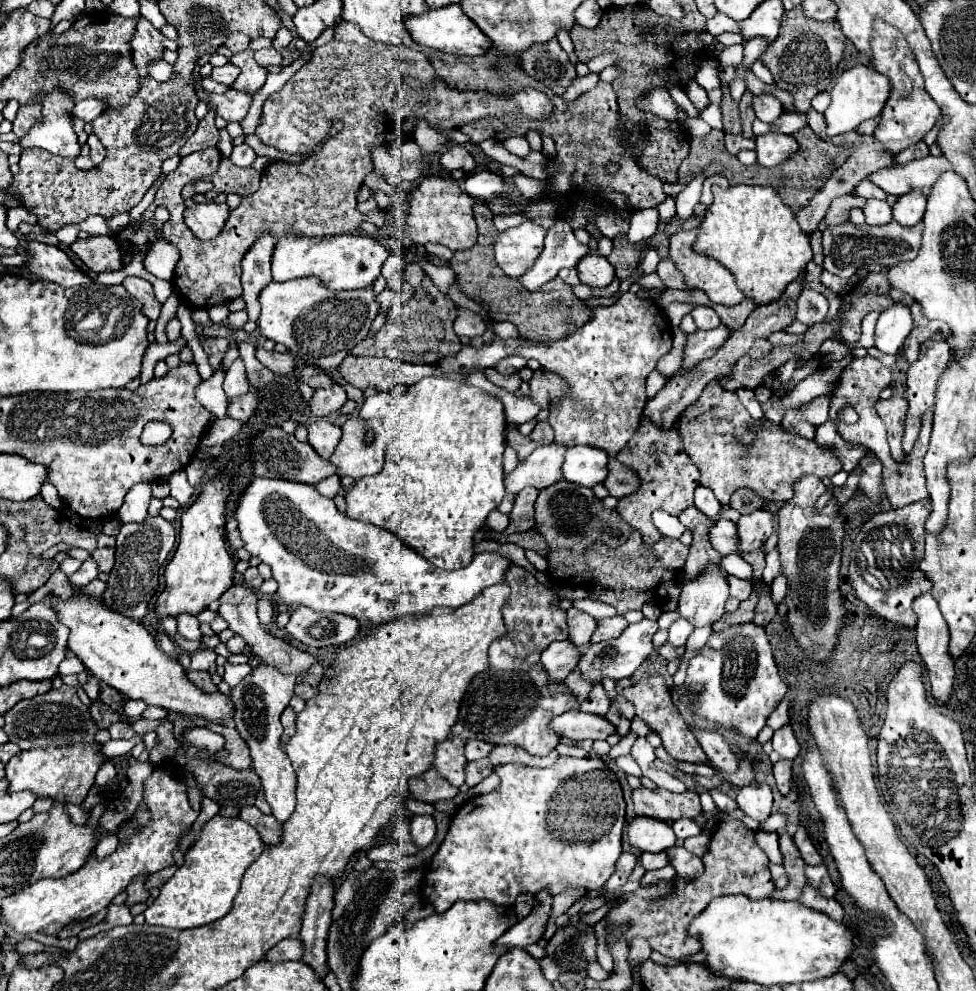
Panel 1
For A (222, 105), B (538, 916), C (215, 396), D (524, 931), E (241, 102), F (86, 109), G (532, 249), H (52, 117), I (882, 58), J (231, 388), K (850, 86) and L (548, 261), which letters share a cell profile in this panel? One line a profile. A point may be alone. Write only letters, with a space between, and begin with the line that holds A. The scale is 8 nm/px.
A E
B D
C
F
G
H
I
J
K
L

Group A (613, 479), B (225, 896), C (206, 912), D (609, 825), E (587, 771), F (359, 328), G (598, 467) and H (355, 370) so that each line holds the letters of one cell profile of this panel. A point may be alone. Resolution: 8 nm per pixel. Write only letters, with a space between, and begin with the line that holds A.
A
B C
D E
F
G
H

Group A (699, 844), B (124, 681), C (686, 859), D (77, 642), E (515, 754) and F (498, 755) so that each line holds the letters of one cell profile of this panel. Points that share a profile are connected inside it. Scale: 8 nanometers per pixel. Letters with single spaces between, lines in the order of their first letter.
A
B D
C
E F

